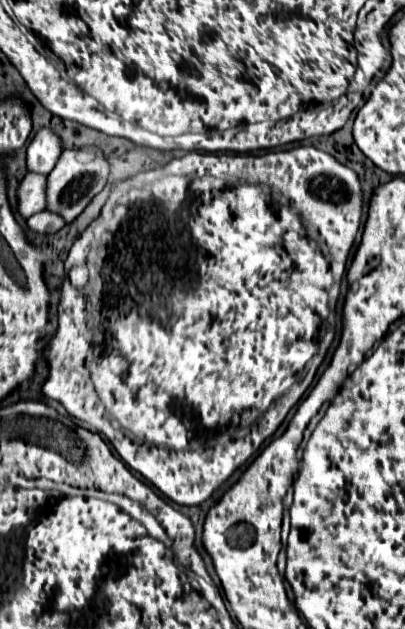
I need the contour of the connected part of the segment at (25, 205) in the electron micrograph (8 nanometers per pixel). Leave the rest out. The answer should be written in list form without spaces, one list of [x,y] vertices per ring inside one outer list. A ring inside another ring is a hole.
[[[26,174],[18,186],[18,212],[24,220],[44,210],[44,182],[42,174]]]

